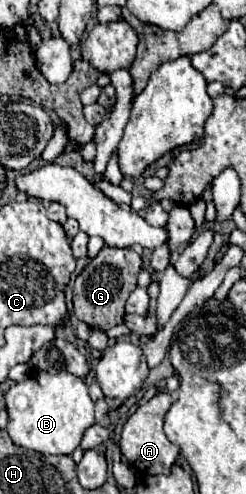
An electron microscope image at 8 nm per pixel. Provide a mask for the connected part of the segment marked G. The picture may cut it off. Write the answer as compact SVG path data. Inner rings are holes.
M103 247L97 257L87 259L83 271L77 275L73 285L73 305L75 317L87 323L91 329L109 331L111 327L123 323L125 315L125 301L129 293L137 287L137 275L143 269L141 255L133 249L117 249L117 247Z

